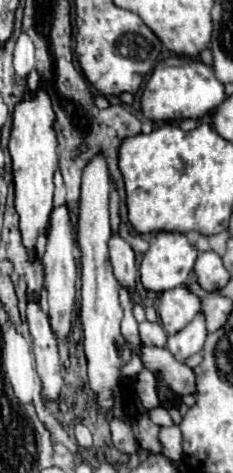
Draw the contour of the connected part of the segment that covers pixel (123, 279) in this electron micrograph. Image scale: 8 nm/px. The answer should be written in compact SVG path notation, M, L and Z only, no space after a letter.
M113 235L109 239L109 255L111 255L113 273L119 281L119 285L125 287L133 295L139 275L138 267L135 265L135 253L133 253L131 245L125 239L121 239L119 235Z

